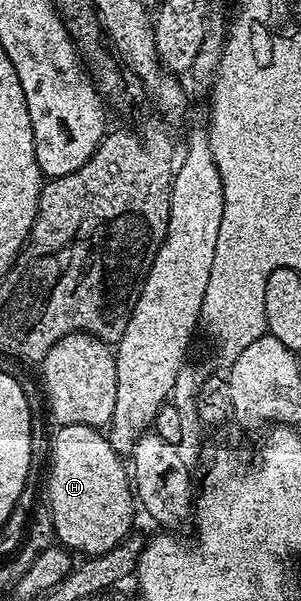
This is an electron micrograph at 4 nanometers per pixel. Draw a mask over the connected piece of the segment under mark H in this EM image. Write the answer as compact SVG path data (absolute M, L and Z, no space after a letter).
M59 425L53 431L54 438L50 441L50 478L46 481L44 501L52 511L57 544L75 554L82 553L78 555L85 555L87 558L99 557L100 554L115 549L135 528L136 494L132 488L127 462L110 446L110 438L102 429L83 425Z

